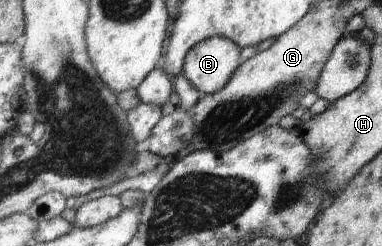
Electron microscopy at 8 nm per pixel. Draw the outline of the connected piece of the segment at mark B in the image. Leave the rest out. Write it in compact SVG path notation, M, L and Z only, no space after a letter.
M210 37L192 45L184 55L181 73L205 94L221 89L240 64L241 48L222 37Z

